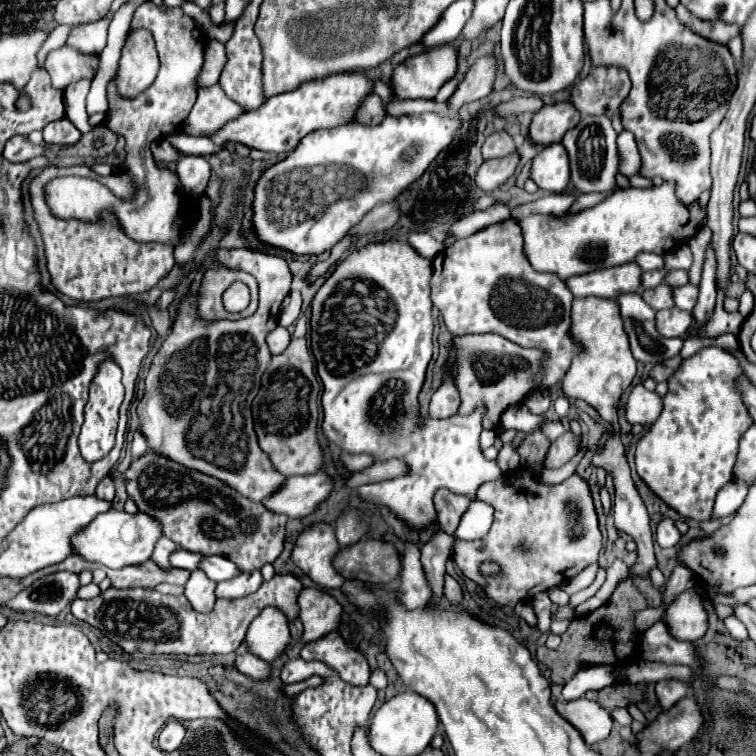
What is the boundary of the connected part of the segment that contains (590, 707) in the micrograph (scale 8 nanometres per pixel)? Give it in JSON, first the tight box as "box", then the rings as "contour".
{"box":[554,698,612,744],"contour":[[[588,698],[570,700],[570,702],[556,700],[554,708],[562,718],[566,718],[582,734],[586,744],[604,740],[612,730],[610,714],[594,700],[588,700]]]}

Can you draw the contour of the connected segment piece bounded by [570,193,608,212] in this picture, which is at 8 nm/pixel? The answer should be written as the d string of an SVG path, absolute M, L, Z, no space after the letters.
M591 193L579 195L570 208L570 212L579 212L580 210L590 208L600 203L606 198L608 193Z

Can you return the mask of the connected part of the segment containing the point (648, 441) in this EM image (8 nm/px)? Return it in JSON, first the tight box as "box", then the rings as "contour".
{"box":[636,346,752,520],"contour":[[[706,346],[702,350],[698,350],[694,356],[690,358],[684,358],[682,364],[680,364],[680,370],[676,370],[676,374],[672,374],[672,378],[668,378],[668,394],[664,396],[664,410],[660,414],[660,418],[652,424],[652,430],[648,436],[644,436],[642,440],[638,440],[636,444],[636,472],[638,476],[648,484],[648,488],[660,496],[668,506],[672,506],[680,516],[684,518],[692,518],[692,520],[708,520],[712,516],[712,508],[714,508],[714,500],[716,500],[716,494],[720,488],[724,488],[726,484],[730,484],[734,480],[734,464],[736,464],[737,454],[738,454],[738,441],[739,432],[742,436],[744,430],[748,430],[752,426],[752,418],[740,398],[740,394],[736,392],[734,388],[734,382],[736,378],[742,374],[742,368],[738,366],[736,358],[732,358],[728,352],[724,352],[722,348],[716,348],[716,346]]]}

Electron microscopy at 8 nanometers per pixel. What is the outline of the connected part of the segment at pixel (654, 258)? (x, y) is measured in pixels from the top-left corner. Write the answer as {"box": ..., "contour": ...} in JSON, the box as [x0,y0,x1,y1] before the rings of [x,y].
{"box":[636,252,664,270],"contour":[[[642,252],[636,256],[636,264],[642,270],[662,270],[664,268],[664,260],[658,254],[650,254],[650,252]]]}

